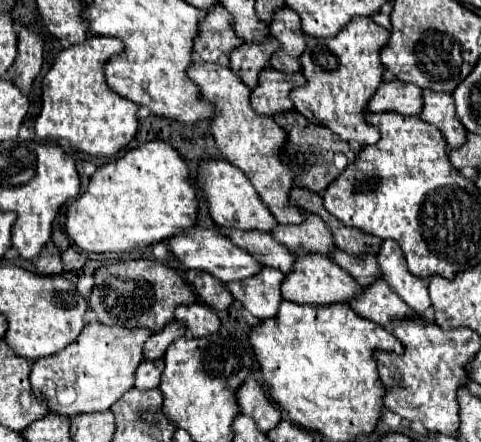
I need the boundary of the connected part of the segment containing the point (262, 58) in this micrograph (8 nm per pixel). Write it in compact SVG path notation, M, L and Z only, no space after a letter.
M264 37L262 41L244 41L240 47L234 47L228 55L230 69L248 85L256 87L258 71L264 65L270 65L270 51L278 47L274 37Z

